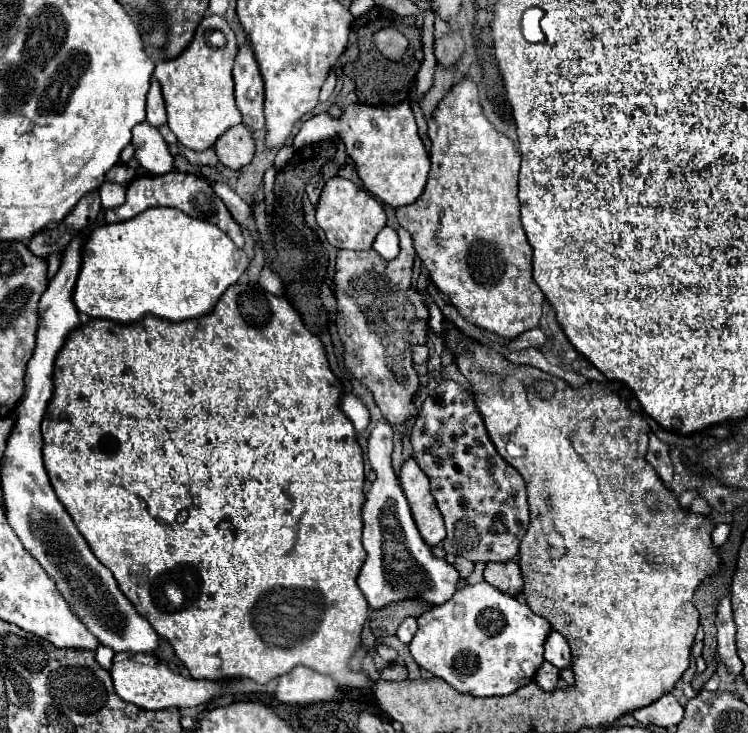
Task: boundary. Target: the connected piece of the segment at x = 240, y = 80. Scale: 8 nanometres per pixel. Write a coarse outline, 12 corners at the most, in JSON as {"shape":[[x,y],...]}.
{"shape":[[248,44],[234,60],[242,122],[264,128],[264,80]]}

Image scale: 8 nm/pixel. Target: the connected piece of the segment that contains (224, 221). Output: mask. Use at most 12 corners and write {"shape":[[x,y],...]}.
{"shape":[[196,174],[136,176],[106,222],[172,206],[224,230],[244,248],[240,226]]}

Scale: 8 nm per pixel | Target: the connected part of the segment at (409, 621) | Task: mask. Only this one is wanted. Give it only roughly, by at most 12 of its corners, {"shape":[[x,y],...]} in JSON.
{"shape":[[406,618],[396,636],[404,644],[416,634],[416,618]]}

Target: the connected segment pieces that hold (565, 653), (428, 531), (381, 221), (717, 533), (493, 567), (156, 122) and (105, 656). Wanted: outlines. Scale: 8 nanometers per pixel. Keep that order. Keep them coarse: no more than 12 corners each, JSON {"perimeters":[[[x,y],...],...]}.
{"perimeters":[[[550,630],[544,658],[560,670],[570,666],[570,648]],[[414,458],[398,478],[424,542],[444,540],[444,522]],[[334,176],[316,206],[334,248],[370,250],[386,212]],[[718,524],[710,534],[712,546],[722,546],[730,534],[728,524]],[[514,560],[486,564],[484,580],[518,596],[524,586]],[[150,82],[146,120],[156,128],[166,124],[160,82]],[[108,646],[96,648],[96,662],[102,668],[112,666],[114,650]]]}

